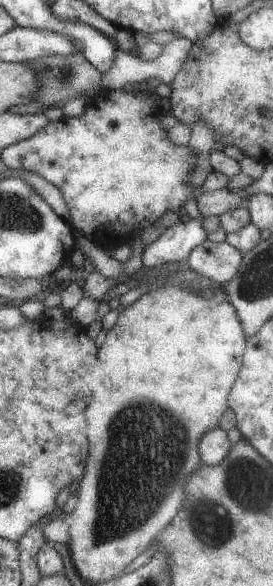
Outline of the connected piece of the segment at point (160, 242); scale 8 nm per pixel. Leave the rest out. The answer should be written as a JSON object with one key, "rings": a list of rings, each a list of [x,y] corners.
{"rings":[[[186,218],[167,227],[151,244],[143,248],[141,254],[142,267],[145,270],[159,270],[164,264],[182,263],[185,256],[197,244],[206,239],[201,218]]]}

